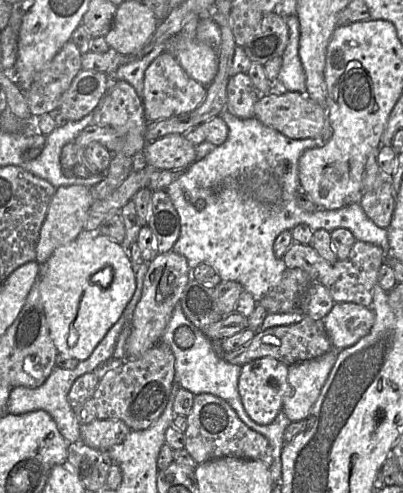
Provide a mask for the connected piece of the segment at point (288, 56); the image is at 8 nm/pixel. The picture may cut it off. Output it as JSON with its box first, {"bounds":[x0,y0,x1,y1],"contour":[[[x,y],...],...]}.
{"bounds":[274,16,306,93],"contour":[[[285,16],[288,28],[289,28],[289,42],[282,55],[282,66],[277,76],[277,82],[274,82],[276,86],[281,86],[285,91],[305,93],[306,91],[306,76],[299,57],[299,21],[297,16]]]}

